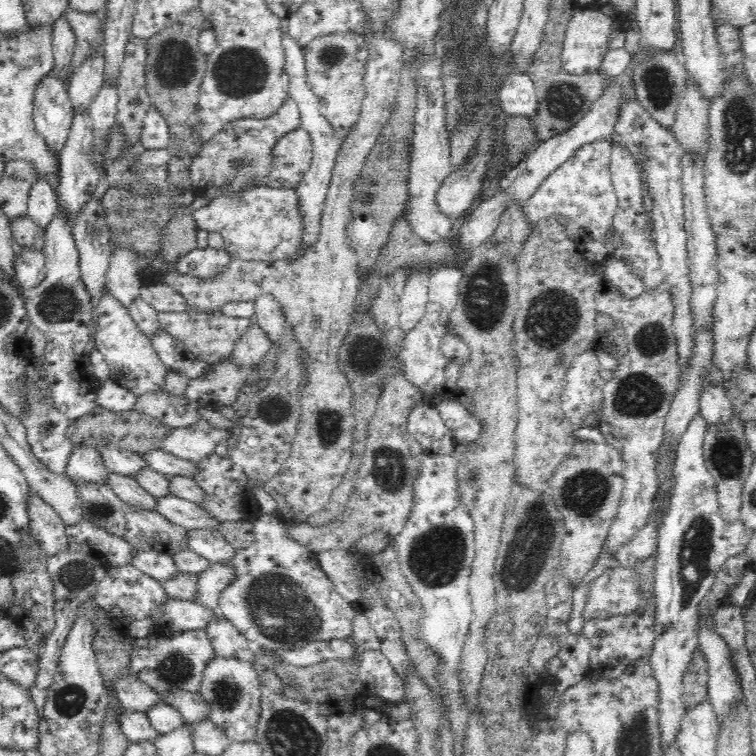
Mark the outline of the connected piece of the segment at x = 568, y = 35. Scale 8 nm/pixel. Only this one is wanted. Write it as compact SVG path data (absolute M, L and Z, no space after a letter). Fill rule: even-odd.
M583 7L574 9L565 30L563 49L561 50L564 71L574 75L599 72L603 58L609 50L609 42L612 41L611 32L614 28L616 28L615 23L608 11L597 11Z

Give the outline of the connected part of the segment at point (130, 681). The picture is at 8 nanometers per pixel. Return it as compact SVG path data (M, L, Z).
M129 672L118 677L115 682L116 684L112 688L112 695L116 699L120 699L120 705L126 711L145 714L148 708L162 701L158 693Z

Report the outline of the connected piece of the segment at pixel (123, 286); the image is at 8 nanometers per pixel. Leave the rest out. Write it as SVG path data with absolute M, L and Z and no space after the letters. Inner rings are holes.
M113 247L109 261L105 286L127 308L140 294L140 287L144 285L140 280L138 253L130 247Z

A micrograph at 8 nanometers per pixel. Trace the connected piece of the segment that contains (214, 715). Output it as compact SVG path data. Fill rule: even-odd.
M215 654L203 670L201 682L198 693L208 705L209 720L214 722L220 730L223 730L231 741L254 741L262 704L262 684L258 673L254 670L254 664Z

